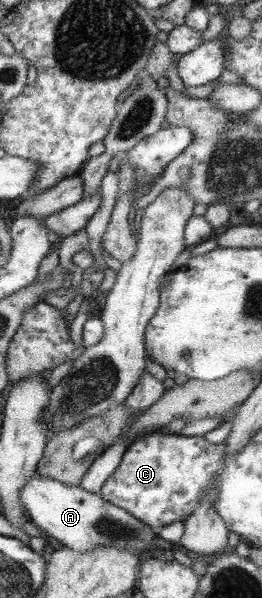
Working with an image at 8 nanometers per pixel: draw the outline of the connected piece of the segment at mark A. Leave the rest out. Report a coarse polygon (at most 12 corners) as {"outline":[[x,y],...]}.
{"outline":[[38,472],[29,521],[63,547],[117,546],[146,559],[156,529],[99,494]]}

